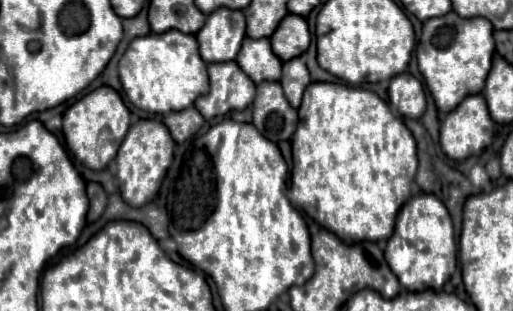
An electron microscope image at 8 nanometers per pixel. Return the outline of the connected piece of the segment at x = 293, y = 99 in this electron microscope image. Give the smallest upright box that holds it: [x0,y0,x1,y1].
[280,58,310,108]

